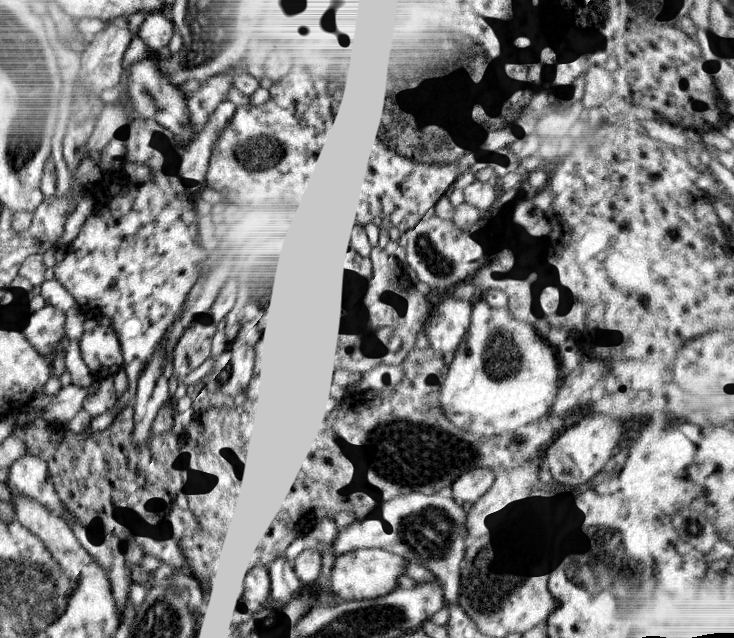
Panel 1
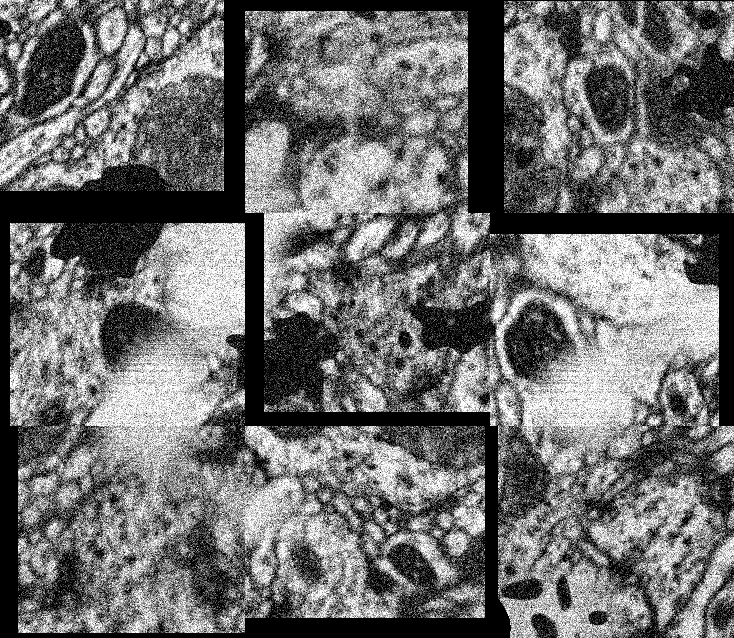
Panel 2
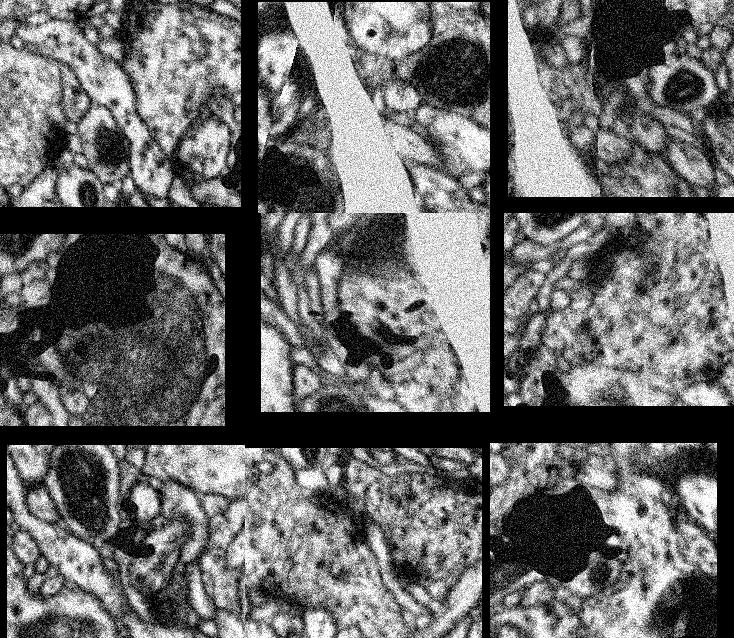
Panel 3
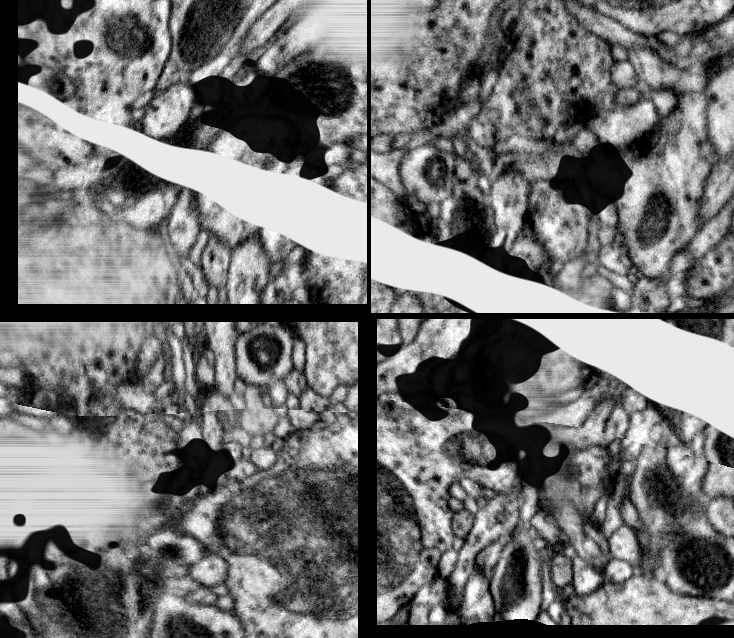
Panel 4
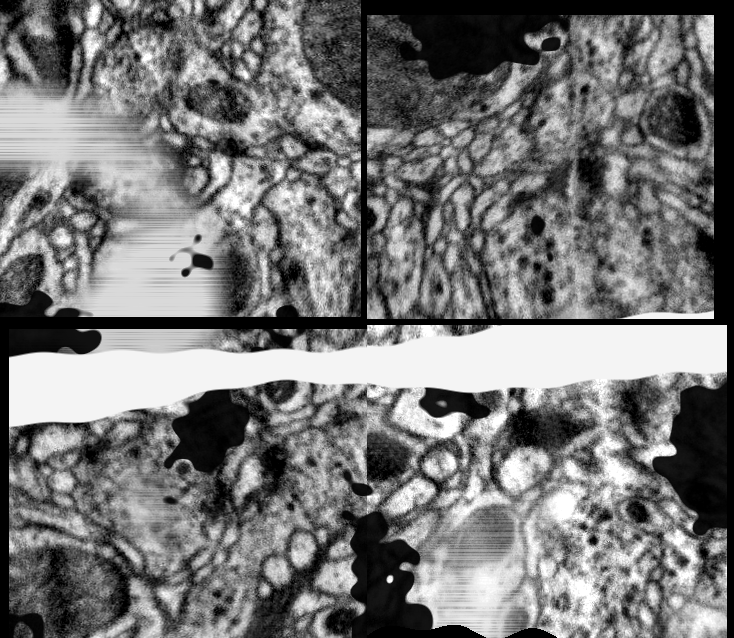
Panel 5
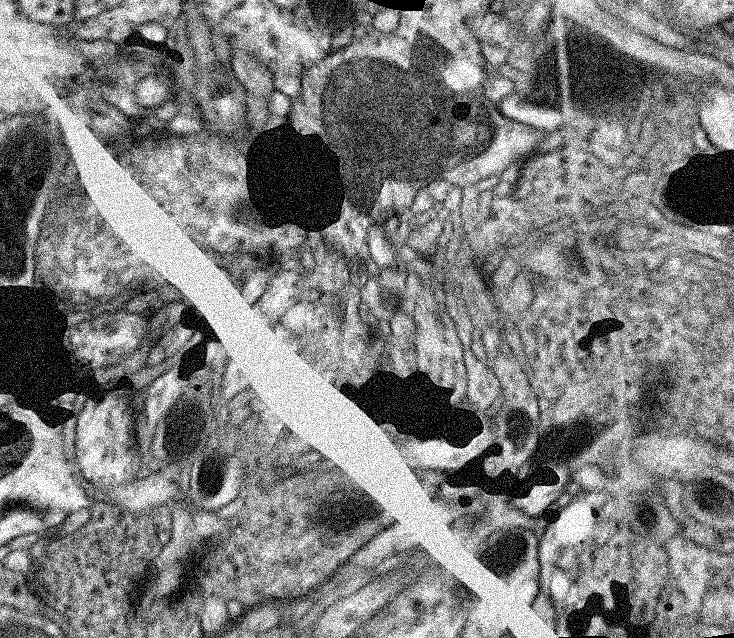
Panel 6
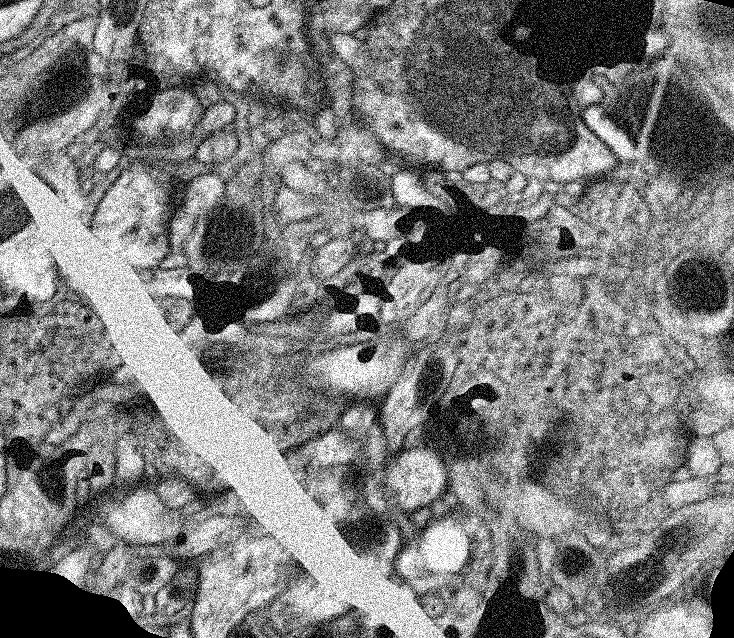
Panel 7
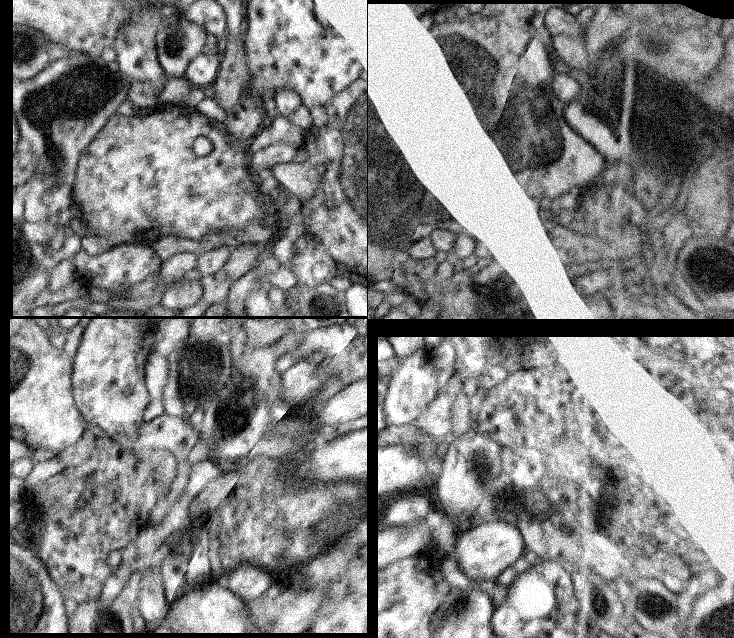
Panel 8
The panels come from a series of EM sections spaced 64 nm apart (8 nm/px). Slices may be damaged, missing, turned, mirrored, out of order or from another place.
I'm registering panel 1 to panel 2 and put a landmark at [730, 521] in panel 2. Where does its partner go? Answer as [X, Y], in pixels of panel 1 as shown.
[203, 241]

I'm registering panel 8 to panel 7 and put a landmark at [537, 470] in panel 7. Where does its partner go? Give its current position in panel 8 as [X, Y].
[603, 524]

